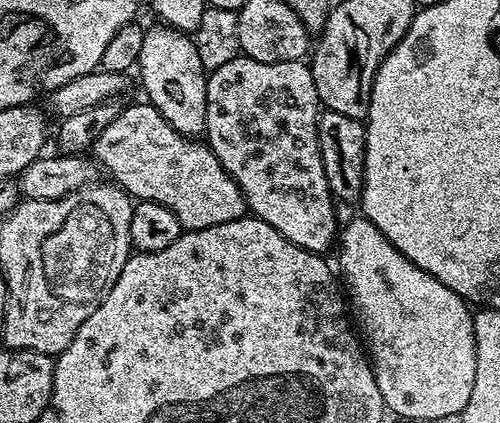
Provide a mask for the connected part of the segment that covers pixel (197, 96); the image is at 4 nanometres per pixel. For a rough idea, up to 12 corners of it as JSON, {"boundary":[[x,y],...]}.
{"boundary":[[149,27],[147,103],[178,134],[206,126],[208,73],[189,33]]}

